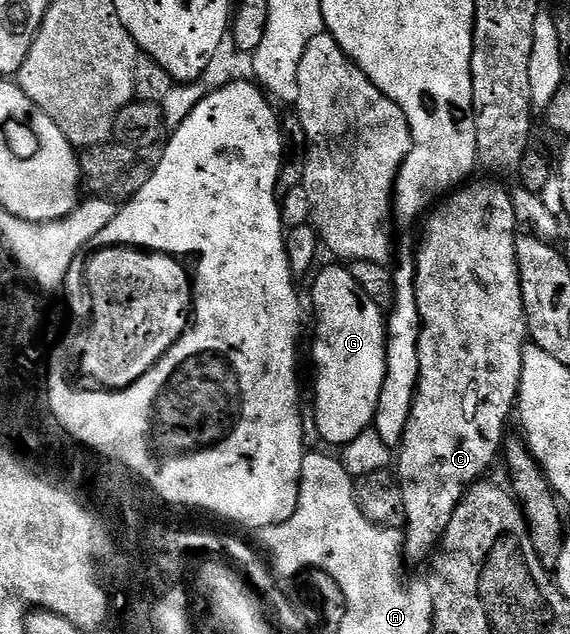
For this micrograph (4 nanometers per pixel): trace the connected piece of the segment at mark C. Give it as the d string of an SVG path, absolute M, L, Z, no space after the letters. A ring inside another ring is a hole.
M470 182L459 187L429 213L430 233L423 238L422 249L419 250L418 256L416 255L414 285L418 290L418 309L422 315L422 329L418 343L420 346L420 378L418 379L418 392L414 395L414 409L408 418L408 426L402 435L400 451L396 456L398 484L404 490L404 510L406 511L404 556L407 561L422 560L426 555L429 557L439 547L442 536L448 530L448 522L452 522L452 514L456 514L456 506L462 501L464 493L489 473L486 471L493 466L497 456L499 459L504 448L504 437L507 435L505 434L506 423L509 422L510 416L512 420L512 413L518 402L518 387L522 377L522 350L528 343L526 311L522 297L522 283L518 277L518 255L516 254L518 245L516 233L519 231L517 228L520 228L520 221L514 212L514 198L509 191L505 192L498 184L474 183Z

